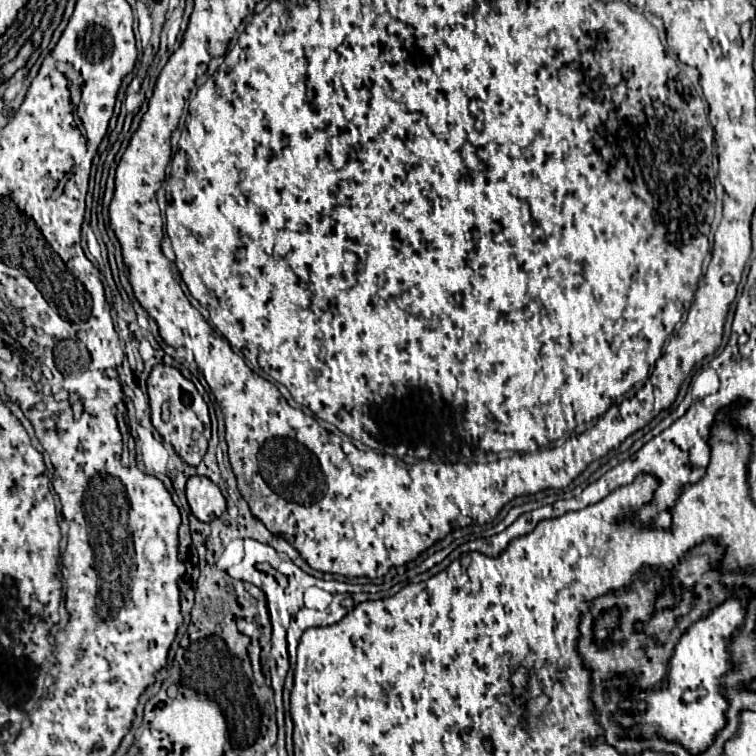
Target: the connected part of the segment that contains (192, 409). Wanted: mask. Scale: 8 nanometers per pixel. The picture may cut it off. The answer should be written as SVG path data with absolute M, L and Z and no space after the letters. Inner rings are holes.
M156 365L148 377L147 392L151 411L151 422L166 443L192 467L200 465L208 449L208 405L202 395L196 391L194 383L188 381L176 367Z

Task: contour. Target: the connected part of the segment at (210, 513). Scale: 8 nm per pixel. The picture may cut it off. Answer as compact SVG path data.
M190 477L186 483L190 511L200 521L214 521L226 511L226 499L208 477Z

